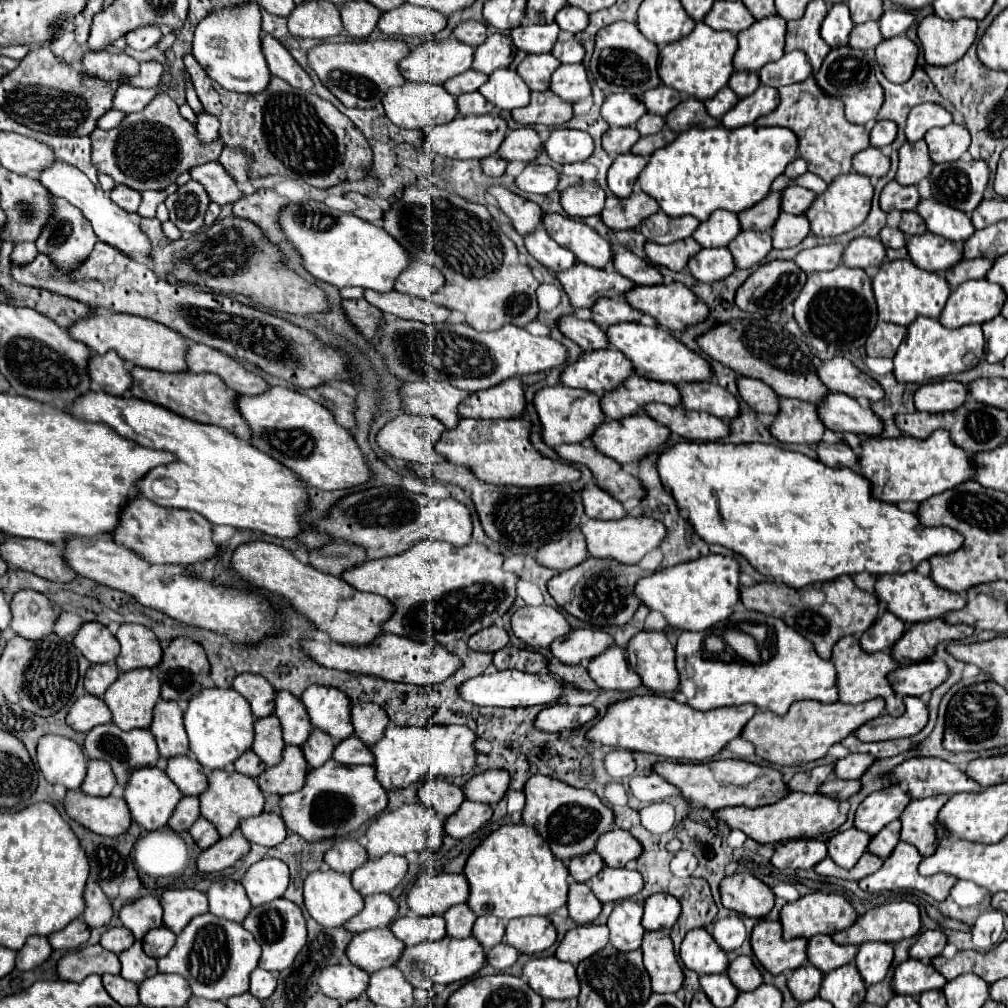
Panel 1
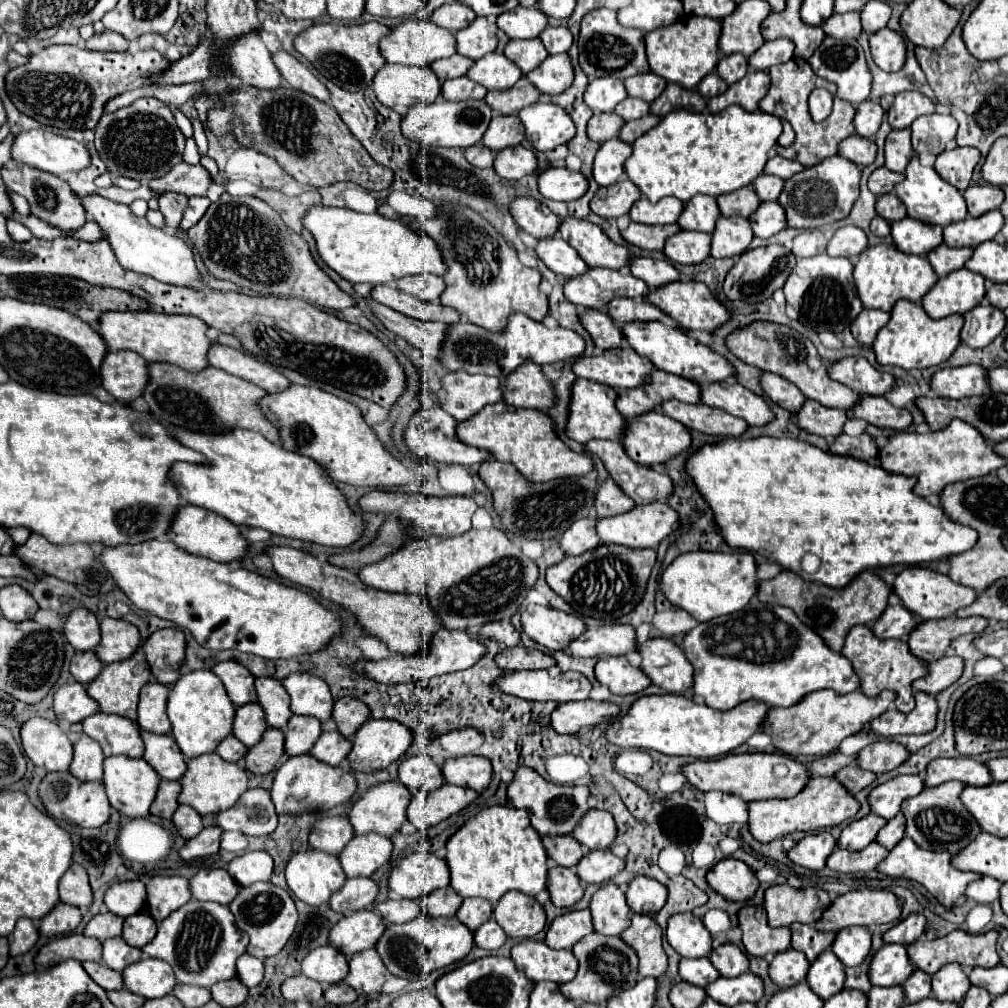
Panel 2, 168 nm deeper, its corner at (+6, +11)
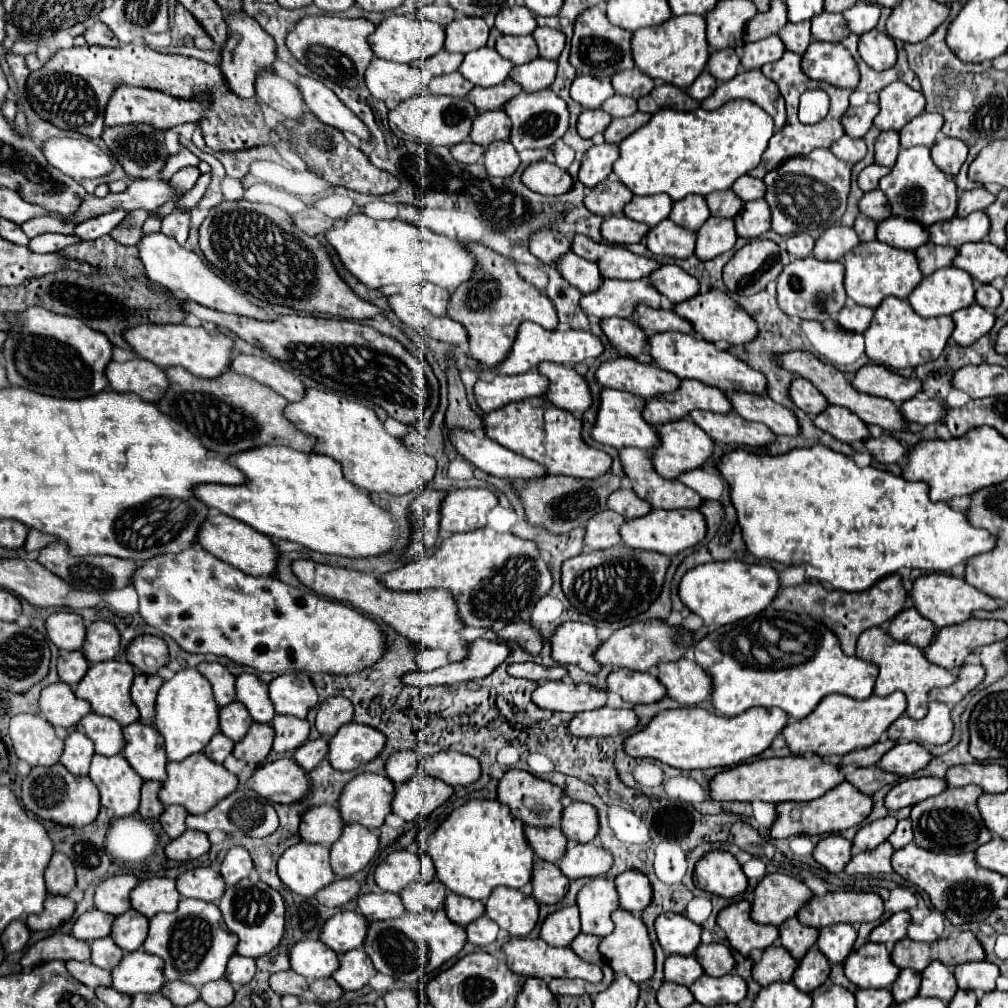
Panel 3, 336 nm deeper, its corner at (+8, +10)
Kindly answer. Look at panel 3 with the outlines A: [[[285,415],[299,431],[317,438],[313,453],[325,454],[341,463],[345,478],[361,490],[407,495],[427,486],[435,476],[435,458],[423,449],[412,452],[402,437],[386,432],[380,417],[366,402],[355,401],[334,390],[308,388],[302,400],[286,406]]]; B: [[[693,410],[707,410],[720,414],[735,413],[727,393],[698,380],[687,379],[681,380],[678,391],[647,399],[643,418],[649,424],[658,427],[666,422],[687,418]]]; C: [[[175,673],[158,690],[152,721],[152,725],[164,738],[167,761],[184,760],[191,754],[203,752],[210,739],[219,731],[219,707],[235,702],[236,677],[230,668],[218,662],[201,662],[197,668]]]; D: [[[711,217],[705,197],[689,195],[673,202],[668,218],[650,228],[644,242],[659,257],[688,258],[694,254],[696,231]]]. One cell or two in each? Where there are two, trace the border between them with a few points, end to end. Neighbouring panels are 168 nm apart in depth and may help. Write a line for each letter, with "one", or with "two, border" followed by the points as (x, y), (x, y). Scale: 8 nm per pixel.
A: one
B: one
C: two, border (197, 668), (197, 671), (209, 683), (213, 700), (219, 706)
D: two, border (668, 218), (681, 225), (694, 232)

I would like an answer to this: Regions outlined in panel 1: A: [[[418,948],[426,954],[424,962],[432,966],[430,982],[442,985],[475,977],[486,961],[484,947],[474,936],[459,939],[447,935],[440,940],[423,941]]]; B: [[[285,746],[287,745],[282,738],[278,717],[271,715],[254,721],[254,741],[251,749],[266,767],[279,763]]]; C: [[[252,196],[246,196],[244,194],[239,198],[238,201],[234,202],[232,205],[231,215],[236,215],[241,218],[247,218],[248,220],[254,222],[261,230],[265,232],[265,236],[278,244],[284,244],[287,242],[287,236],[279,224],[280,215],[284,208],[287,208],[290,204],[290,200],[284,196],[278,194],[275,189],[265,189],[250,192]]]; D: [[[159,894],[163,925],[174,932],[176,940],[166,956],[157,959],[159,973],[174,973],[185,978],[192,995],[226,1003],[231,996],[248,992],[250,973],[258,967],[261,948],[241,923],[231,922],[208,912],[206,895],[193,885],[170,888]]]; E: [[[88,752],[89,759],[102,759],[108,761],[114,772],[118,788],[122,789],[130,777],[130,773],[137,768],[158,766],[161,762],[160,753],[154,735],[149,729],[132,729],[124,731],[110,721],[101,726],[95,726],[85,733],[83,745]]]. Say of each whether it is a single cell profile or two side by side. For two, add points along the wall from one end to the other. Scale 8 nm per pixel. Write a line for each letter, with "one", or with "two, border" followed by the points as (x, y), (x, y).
A: one
B: one
C: one
D: two, border (207, 912), (196, 915), (176, 935)
E: one

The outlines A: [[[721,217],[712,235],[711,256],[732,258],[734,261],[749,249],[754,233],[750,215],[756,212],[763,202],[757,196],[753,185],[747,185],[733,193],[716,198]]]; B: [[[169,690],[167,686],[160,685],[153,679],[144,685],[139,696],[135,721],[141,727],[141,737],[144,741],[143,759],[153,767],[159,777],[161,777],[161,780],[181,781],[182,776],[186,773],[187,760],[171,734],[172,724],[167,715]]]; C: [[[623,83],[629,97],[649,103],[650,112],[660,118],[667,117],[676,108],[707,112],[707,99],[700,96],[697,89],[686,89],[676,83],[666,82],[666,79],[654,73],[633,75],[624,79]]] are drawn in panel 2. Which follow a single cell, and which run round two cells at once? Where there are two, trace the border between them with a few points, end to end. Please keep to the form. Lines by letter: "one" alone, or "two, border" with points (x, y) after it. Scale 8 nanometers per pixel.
A: two, border (721, 216), (738, 214), (748, 218)
B: two, border (141, 730), (148, 730), (156, 734), (170, 734)
C: two, border (668, 82), (663, 91), (649, 104)

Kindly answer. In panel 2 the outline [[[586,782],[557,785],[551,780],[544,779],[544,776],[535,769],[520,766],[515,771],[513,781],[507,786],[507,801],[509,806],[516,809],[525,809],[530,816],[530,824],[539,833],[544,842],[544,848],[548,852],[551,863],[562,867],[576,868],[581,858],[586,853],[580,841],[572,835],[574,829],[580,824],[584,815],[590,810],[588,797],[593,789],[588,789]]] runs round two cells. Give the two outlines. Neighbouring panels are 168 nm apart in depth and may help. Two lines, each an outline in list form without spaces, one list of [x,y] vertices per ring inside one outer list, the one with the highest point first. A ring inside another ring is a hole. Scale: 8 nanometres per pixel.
[[[520,766],[515,771],[513,781],[507,786],[507,801],[509,806],[516,809],[525,809],[530,816],[530,824],[541,837],[571,835],[574,829],[580,824],[584,815],[590,810],[588,797],[593,789],[588,789],[586,782],[557,785],[551,780],[544,779],[544,776],[535,769]]]
[[[572,834],[546,836],[542,837],[542,841],[551,863],[562,867],[576,868],[576,865],[586,853],[583,845]]]

